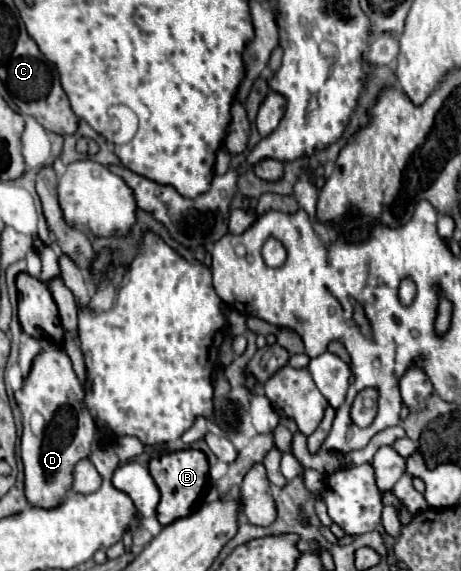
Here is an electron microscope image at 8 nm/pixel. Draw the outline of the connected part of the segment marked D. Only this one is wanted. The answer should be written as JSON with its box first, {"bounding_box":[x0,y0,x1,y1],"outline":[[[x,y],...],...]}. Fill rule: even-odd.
{"bounding_box":[16,344,96,510],"outline":[[[52,344],[38,354],[28,378],[24,378],[24,388],[16,392],[16,402],[22,410],[24,424],[22,462],[28,504],[44,510],[58,508],[72,490],[74,466],[82,458],[88,458],[96,444],[96,424],[84,404],[84,388],[78,382],[72,362],[62,348]],[[34,412],[42,414],[44,418],[44,428],[40,434],[34,434],[30,428],[30,418]]]}

